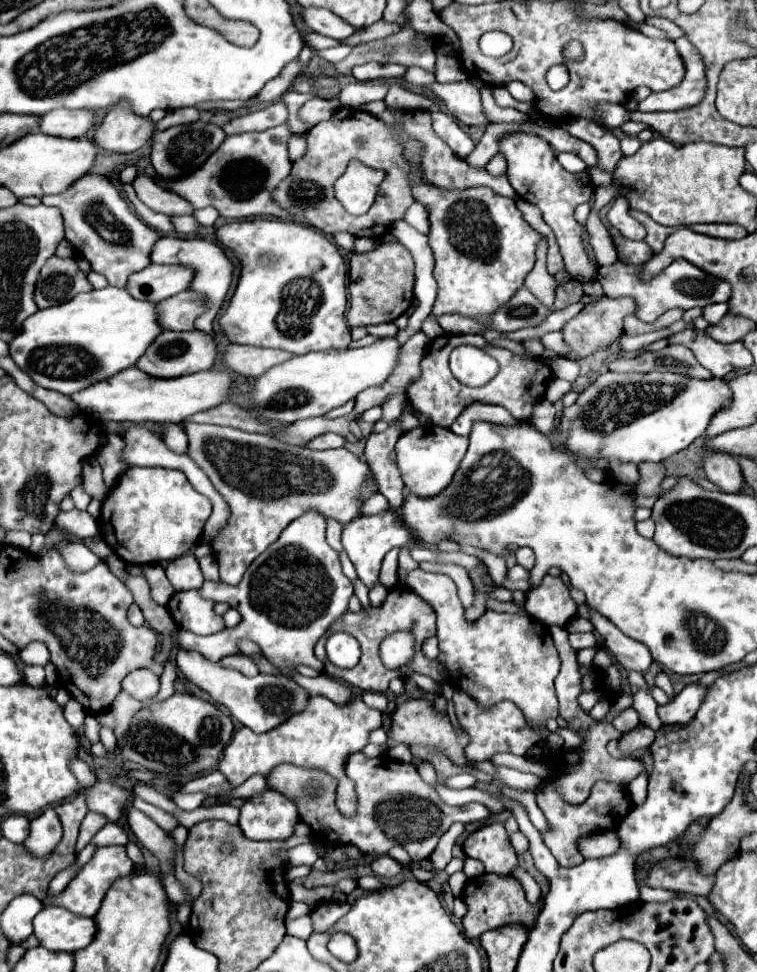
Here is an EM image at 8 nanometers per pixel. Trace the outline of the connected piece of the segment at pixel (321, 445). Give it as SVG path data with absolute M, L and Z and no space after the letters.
M326 433L326 435L316 437L316 439L310 443L310 449L340 449L340 447L344 447L344 445L346 445L344 437L334 435L334 433Z

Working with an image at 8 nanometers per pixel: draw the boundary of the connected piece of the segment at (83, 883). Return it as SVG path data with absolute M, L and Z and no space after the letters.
M98 847L92 855L92 859L82 867L82 871L70 881L70 885L54 895L54 897L46 897L44 899L44 905L48 907L64 907L68 909L70 913L74 915L80 915L80 917L94 917L100 909L100 903L106 895L106 891L112 887L112 883L116 883L116 879L122 879L122 877L128 877L134 869L134 863L128 859L126 855L126 847Z

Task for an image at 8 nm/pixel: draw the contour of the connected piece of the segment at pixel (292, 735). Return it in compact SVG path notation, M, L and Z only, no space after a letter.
M310 697L308 707L300 715L284 721L280 727L274 727L266 733L254 733L248 727L242 727L234 733L230 745L224 751L224 757L218 769L226 775L232 785L244 783L250 775L262 773L268 775L272 767L280 763L294 763L300 767L316 767L328 771L332 777L344 777L346 761L352 753L358 753L366 747L368 735L382 725L382 713L364 705L360 697L352 699L348 705L336 705L326 697Z

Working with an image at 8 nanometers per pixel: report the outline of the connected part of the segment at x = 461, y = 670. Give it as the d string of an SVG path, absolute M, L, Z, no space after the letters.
M416 568L407 573L405 581L438 615L438 661L448 673L448 685L466 691L480 707L496 705L494 699L500 699L500 687L504 687L500 701L516 703L532 729L546 727L546 719L558 715L554 679L560 669L560 657L546 625L532 621L526 613L498 611L486 611L478 621L470 623L464 617L456 583L448 575Z

